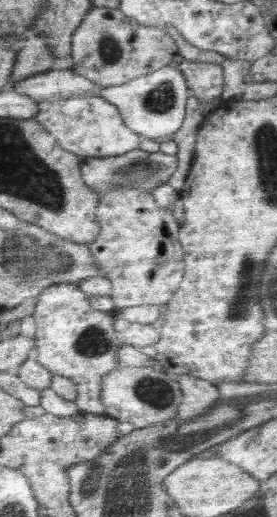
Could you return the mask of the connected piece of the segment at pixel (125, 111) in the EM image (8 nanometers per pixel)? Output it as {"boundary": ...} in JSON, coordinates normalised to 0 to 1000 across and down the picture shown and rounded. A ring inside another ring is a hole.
{"boundary":[[[585,130],[448,162],[365,168],[354,184],[422,205],[451,244],[473,255],[513,267],[567,269],[628,261],[653,248],[671,224],[675,174],[671,151],[643,130]]]}

